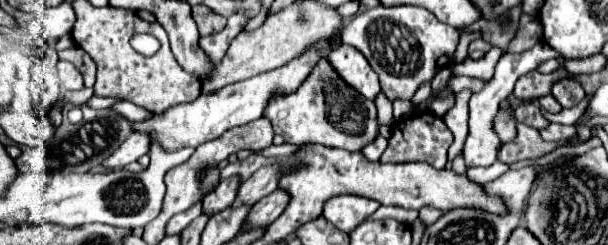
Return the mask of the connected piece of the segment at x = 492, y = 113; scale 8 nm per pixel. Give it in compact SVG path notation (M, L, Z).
M539 42L537 46L533 46L531 50L525 50L521 54L507 54L505 52L501 56L501 60L495 66L493 78L483 86L481 92L475 92L469 98L469 136L467 136L465 148L463 148L463 158L465 158L467 168L491 166L497 160L497 150L501 148L501 140L499 140L497 132L493 130L493 122L495 122L495 116L497 116L497 110L499 110L499 102L513 92L513 86L515 86L519 76L539 68L543 62L553 60L553 58L559 60L559 58L565 58L565 56L559 54L557 50L553 50L547 42Z

